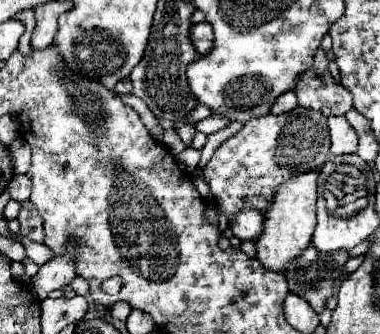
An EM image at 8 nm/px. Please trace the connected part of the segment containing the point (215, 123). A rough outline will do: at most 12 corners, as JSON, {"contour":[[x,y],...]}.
{"contour":[[205,118],[195,124],[197,132],[213,134],[225,128],[229,122]]}

